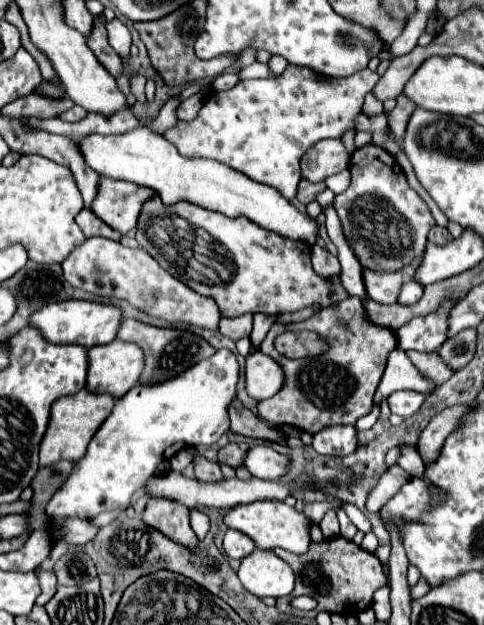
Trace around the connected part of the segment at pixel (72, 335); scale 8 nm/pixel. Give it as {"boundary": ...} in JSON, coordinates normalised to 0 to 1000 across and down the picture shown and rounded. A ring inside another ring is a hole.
{"boundary":[[[155,478],[93,488],[85,491],[85,498],[60,504],[60,520],[81,526],[81,533],[97,546],[114,552],[167,552],[180,558],[192,552],[229,549],[238,542],[246,517],[250,517],[250,498],[242,491],[184,485],[184,482],[155,482]]]}

